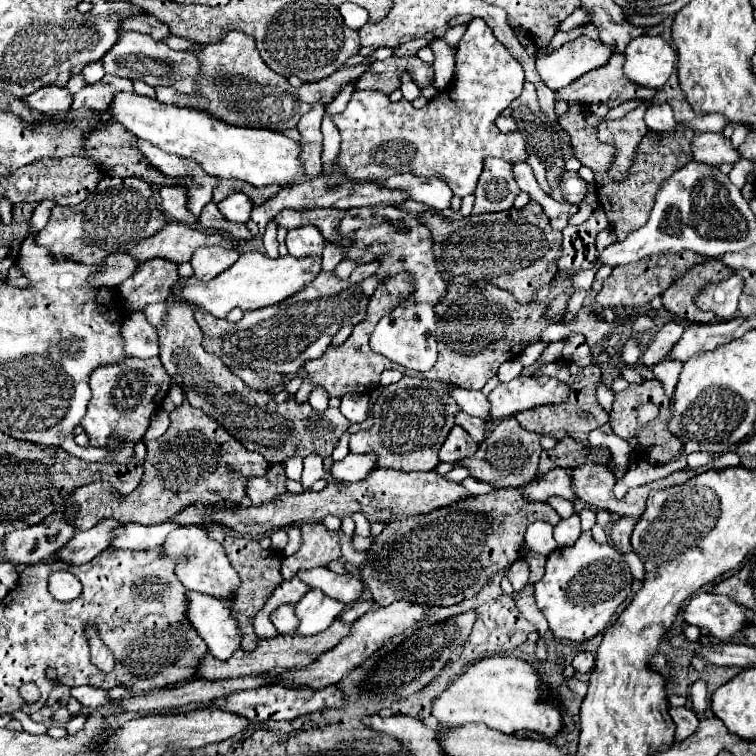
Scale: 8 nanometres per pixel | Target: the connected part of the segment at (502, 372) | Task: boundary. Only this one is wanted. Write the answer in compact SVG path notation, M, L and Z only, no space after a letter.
M517 359L505 361L505 363L499 367L497 377L499 377L499 381L511 381L511 379L515 379L515 377L521 373L521 369L523 369L523 365L521 365Z

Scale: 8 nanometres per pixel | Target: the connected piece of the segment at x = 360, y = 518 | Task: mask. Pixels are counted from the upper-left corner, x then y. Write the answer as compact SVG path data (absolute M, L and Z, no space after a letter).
M356 512L352 515L352 519L355 522L354 536L369 537L371 536L371 525L367 521L366 517L361 512Z

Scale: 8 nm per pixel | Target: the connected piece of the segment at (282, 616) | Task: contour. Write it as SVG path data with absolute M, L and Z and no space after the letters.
M281 605L271 613L271 621L275 625L275 629L283 635L293 633L297 627L297 617L293 615L293 605Z

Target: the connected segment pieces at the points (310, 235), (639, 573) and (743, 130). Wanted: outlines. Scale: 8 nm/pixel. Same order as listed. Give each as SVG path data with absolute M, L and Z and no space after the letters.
M313 225L297 227L297 229L289 231L287 233L287 239L285 239L285 245L289 249L289 255L293 255L293 257L321 255L325 243L327 241L323 239L321 231L317 231L317 227L313 227Z
M625 553L625 555L623 555L623 561L629 565L633 577L641 581L641 579L643 579L643 563L641 563L641 559L639 559L635 553Z
M733 123L731 143L733 143L733 147L735 147L735 149L745 141L745 137L747 137L747 135L749 135L749 129L747 129L743 123Z

